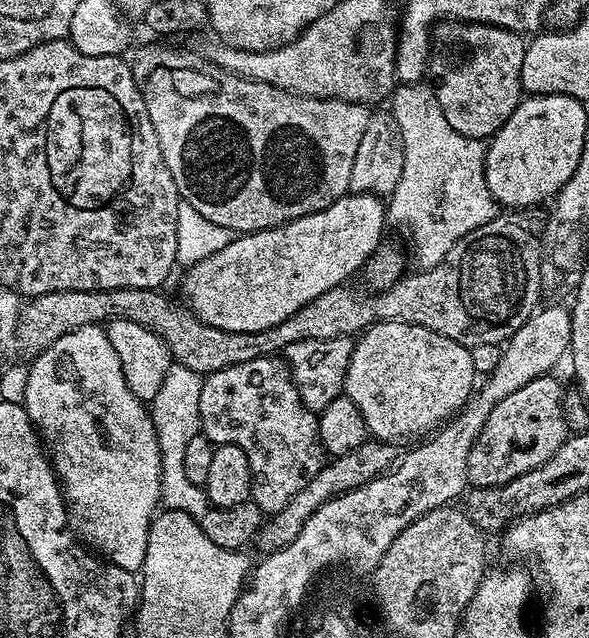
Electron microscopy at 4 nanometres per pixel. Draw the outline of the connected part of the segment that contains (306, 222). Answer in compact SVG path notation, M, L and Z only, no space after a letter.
M352 192L338 198L338 202L326 206L326 210L318 210L309 216L292 220L289 224L281 224L279 228L237 235L230 242L230 246L218 250L218 254L210 254L210 258L202 258L202 262L191 265L185 271L188 272L184 276L187 307L199 320L218 330L270 330L270 326L286 322L290 314L314 302L318 294L326 294L326 290L341 287L355 272L357 275L371 260L377 248L381 247L384 216L386 220L386 204L381 197L366 192Z

